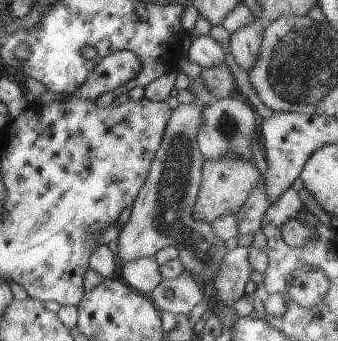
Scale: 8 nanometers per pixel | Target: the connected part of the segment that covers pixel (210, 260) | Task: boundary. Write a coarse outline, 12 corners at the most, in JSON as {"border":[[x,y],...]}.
{"border":[[202,102],[172,110],[119,232],[122,264],[178,249],[214,280],[224,241],[193,217]]}

